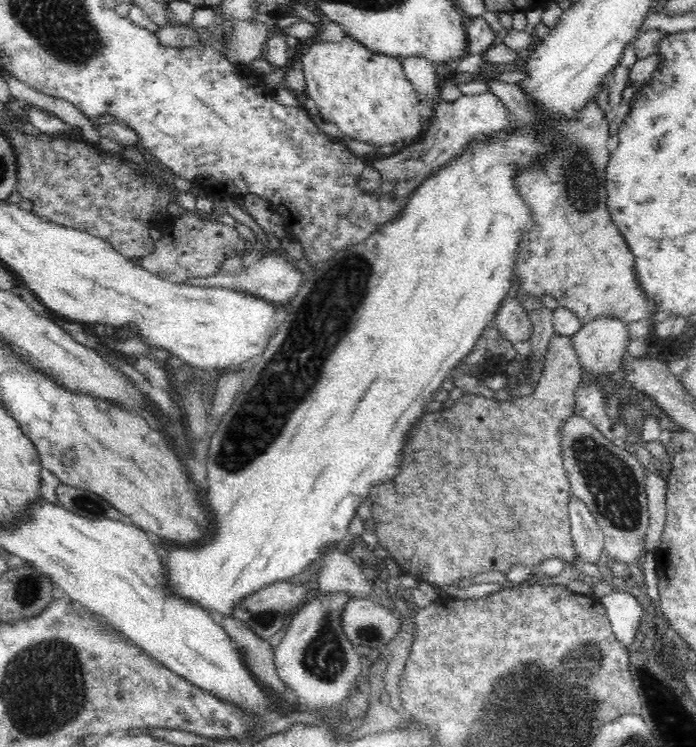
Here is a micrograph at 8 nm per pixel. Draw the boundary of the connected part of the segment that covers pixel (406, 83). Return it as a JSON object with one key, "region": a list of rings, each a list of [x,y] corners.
{"region":[[[349,36],[349,38],[346,38],[342,42],[311,41],[311,47],[309,48],[308,53],[301,58],[301,64],[303,65],[306,81],[305,97],[314,100],[323,120],[335,124],[346,137],[366,142],[366,144],[372,144],[374,146],[384,146],[384,144],[394,145],[398,141],[404,141],[406,143],[412,142],[422,136],[422,115],[420,114],[419,109],[424,105],[420,95],[415,91],[413,84],[406,78],[400,59],[373,52],[369,48],[366,48],[361,42],[354,40]]]}

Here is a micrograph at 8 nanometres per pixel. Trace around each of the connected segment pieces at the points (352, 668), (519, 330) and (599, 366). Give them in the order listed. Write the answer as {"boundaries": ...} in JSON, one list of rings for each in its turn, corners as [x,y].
{"boundaries":[[[[324,593],[316,594],[313,600],[308,604],[304,604],[294,620],[288,625],[284,637],[280,644],[275,647],[275,665],[276,672],[280,680],[294,691],[298,700],[298,706],[302,710],[336,710],[339,704],[351,696],[353,690],[356,689],[356,678],[360,676],[360,657],[355,651],[355,644],[350,642],[342,628],[342,616],[346,604],[350,600],[348,593]]],[[[508,293],[500,308],[495,312],[493,324],[501,336],[512,344],[529,341],[532,336],[532,322],[521,302]]],[[[600,316],[592,322],[583,324],[581,329],[570,337],[579,360],[579,366],[588,380],[592,380],[594,376],[608,376],[608,374],[614,374],[616,370],[622,369],[621,358],[626,354],[626,346],[630,340],[627,325],[628,323],[621,318]]]]}

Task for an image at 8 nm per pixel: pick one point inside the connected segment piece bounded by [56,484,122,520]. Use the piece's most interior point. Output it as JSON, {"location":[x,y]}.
{"location":[87,504]}

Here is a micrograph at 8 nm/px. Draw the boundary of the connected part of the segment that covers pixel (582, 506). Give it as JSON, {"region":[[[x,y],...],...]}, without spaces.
{"region":[[[573,495],[570,498],[569,519],[577,558],[588,566],[596,564],[605,548],[604,534],[586,504]]]}

